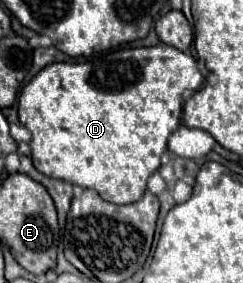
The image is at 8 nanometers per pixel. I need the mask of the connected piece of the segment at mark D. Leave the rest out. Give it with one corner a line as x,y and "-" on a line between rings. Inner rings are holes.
170,45
118,49
86,63
52,63
44,67
20,93
20,123
32,131
30,149
34,167
54,179
94,189
102,199
116,205
138,201
146,191
148,177
158,171
168,147
168,135
180,125
186,91
204,83
196,59

